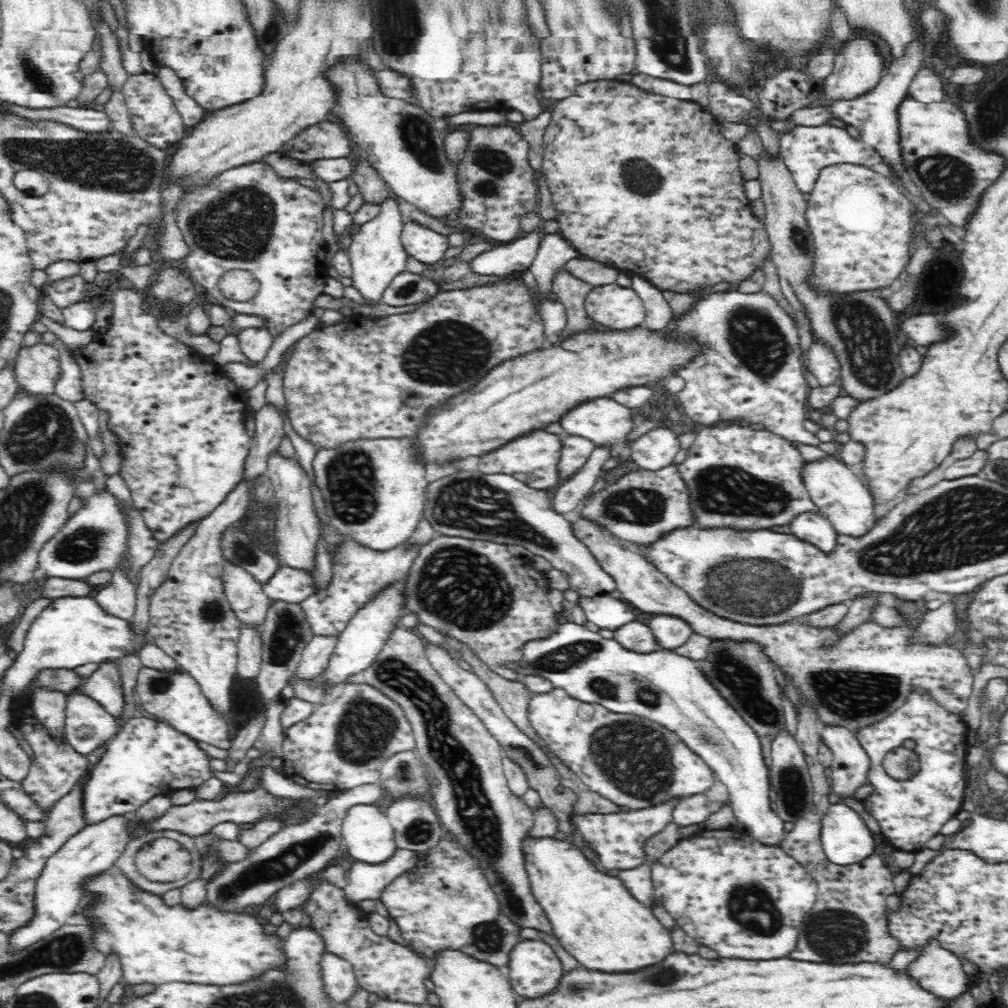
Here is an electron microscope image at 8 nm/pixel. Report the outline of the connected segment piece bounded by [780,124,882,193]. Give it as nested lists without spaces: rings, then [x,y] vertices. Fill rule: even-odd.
[[[830,125],[793,127],[788,133],[780,135],[780,152],[783,162],[791,172],[798,190],[812,192],[822,168],[834,164],[857,164],[863,167],[874,166],[882,162],[882,156],[861,139],[854,139],[844,128]]]

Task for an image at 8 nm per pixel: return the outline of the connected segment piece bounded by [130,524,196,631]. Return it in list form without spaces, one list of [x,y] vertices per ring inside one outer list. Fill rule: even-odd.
[[[190,524],[184,528],[178,537],[175,537],[166,545],[157,546],[157,552],[154,558],[141,568],[136,582],[136,614],[132,618],[132,623],[136,623],[136,629],[146,631],[149,624],[149,602],[150,597],[154,594],[168,574],[170,564],[174,557],[180,552],[181,546],[184,545],[193,535],[196,524]]]

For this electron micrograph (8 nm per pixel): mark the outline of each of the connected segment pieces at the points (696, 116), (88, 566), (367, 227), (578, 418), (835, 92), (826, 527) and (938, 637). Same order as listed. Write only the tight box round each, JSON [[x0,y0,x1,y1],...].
[[540,79,770,293],[38,486,130,580],[348,197,409,305],[559,397,633,460],[822,40,884,100],[790,511,839,552],[913,601,958,644]]

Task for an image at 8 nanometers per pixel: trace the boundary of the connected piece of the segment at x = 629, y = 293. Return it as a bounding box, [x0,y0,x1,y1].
[586,284,645,331]

